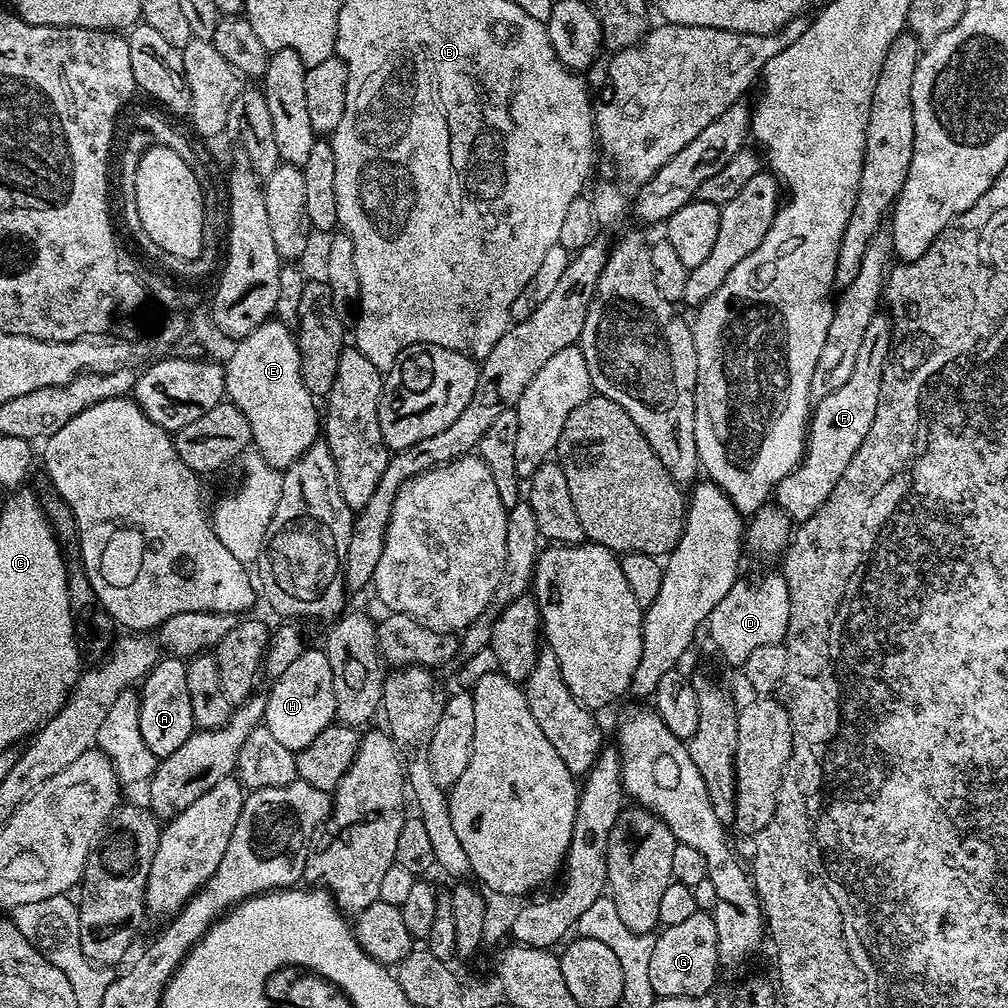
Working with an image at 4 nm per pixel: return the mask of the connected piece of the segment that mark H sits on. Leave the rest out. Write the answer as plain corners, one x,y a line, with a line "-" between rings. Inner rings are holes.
305,647
300,657
279,672
272,684
272,689
266,692
268,701
264,711
263,727
274,734
277,742
289,748
291,752
301,752
322,730
336,720
333,675
330,661
324,650
319,647

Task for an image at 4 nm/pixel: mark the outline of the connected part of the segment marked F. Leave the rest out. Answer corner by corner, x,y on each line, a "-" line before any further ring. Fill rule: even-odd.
878,314
873,318
866,330
866,338
862,338
858,358
854,358
854,371
850,373
848,381
843,386
838,386
838,390
834,390
834,394
826,394
826,398
815,403
808,425
804,459
789,476
782,478
782,482
777,484
774,493
775,503
783,508
793,521
809,520
826,502
826,498
830,498
834,486
838,486
842,474
846,474
846,466
850,466
850,458
854,458
854,454
858,454
858,446
862,446
866,434
870,434
870,426
874,422
877,410
880,409
880,391
886,383
884,367
887,364
889,367
890,364
890,349
894,344
893,336
894,328
889,317
887,320
884,314

